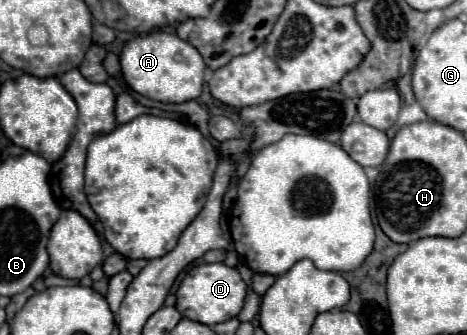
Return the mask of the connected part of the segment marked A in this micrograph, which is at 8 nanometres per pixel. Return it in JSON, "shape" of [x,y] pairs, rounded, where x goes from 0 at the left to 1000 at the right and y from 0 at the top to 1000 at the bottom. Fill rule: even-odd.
{"shape":[[[325,93],[274,122],[257,158],[266,242],[300,284],[343,307],[394,307],[420,296],[437,254],[437,182],[428,158],[381,104]]]}

